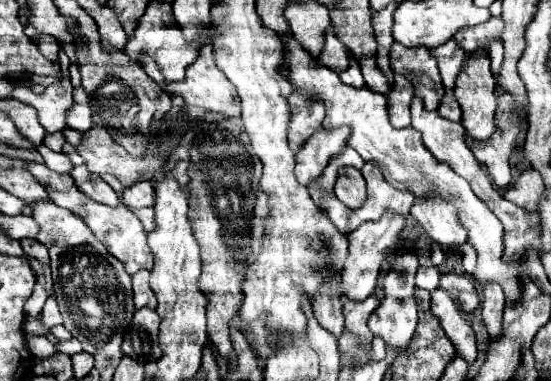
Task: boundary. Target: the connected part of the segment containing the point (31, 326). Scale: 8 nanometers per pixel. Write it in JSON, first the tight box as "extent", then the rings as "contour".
{"extent":[24,318,48,336],"contour":[[[26,318],[24,322],[24,332],[26,334],[40,334],[40,336],[46,336],[48,330],[46,326],[40,322],[40,318]]]}

